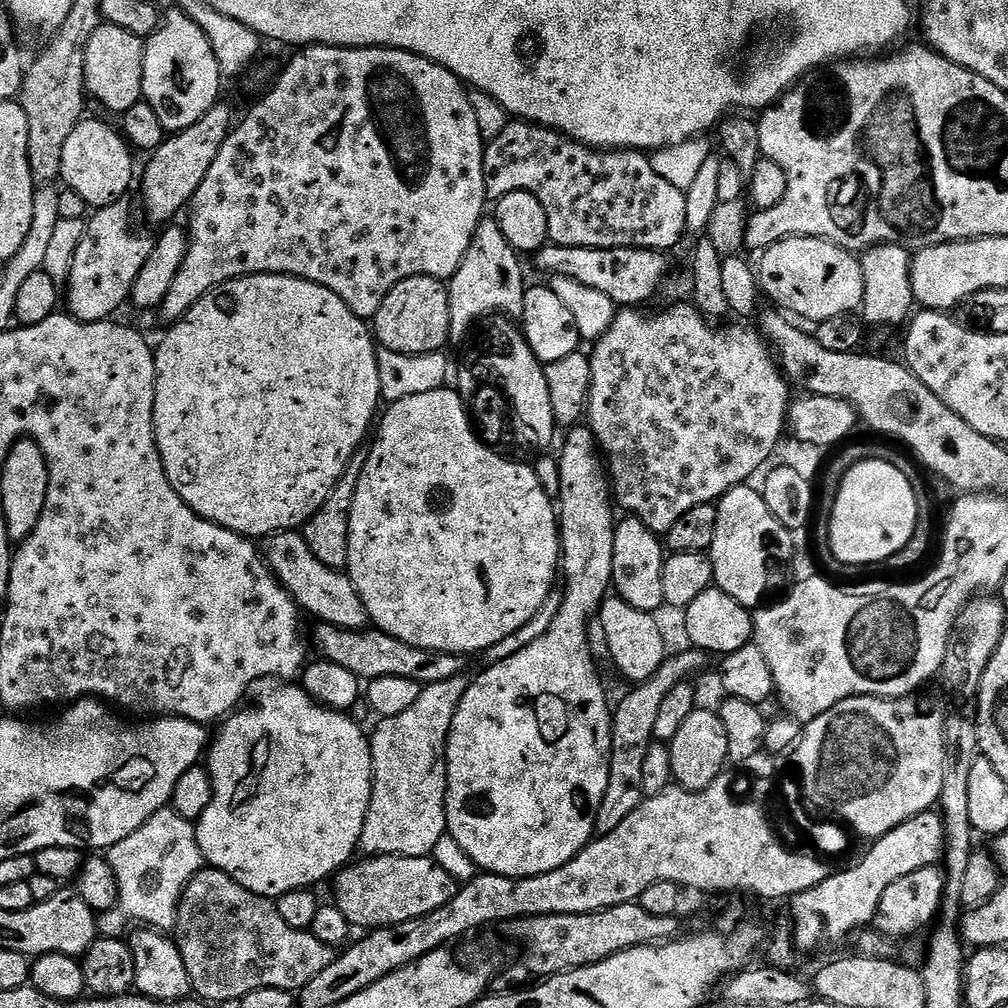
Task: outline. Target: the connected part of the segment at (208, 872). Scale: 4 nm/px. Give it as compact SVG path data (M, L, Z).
M211 866L201 867L200 871L194 874L194 878L190 878L190 882L180 895L180 905L176 907L174 939L178 950L182 954L182 962L186 966L186 974L190 974L192 992L201 1001L203 1001L202 999L209 1000L212 1004L228 1004L231 1000L232 1003L239 1002L243 996L250 994L250 990L262 990L263 988L286 990L293 994L299 993L301 988L305 988L308 985L310 978L314 978L314 974L322 974L322 970L326 970L326 966L330 966L330 962L335 960L338 955L337 949L333 945L326 942L318 942L318 938L314 938L312 931L303 932L302 930L294 930L294 926L289 926L278 914L275 899L254 894L250 890L246 890L246 886L238 886L238 882L234 882L234 878L230 878L225 872L220 872L217 868Z

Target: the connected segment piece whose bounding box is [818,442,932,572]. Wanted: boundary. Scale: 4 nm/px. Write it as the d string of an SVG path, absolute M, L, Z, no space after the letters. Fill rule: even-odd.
M845 443L835 453L837 456L829 462L828 469L824 472L824 485L821 488L819 485L818 488L819 495L821 492L822 495L828 496L827 498L836 497L844 473L850 471L854 466L858 466L862 460L888 460L894 466L898 466L898 470L902 470L902 474L906 474L906 478L910 482L910 487L914 490L914 502L918 502L918 522L914 526L914 534L910 534L910 542L906 542L906 546L902 546L902 550L898 550L898 554L894 554L886 562L887 567L892 567L894 571L904 572L907 568L914 567L927 554L928 547L932 544L932 500L928 497L928 488L924 485L923 478L920 477L921 469L918 467L917 461L907 451L899 450L900 452L895 452L894 449L887 448L884 444L852 443Z

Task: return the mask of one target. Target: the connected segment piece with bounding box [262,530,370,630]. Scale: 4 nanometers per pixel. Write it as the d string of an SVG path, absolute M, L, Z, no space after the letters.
M299 531L276 532L267 537L262 544L262 555L272 575L307 615L309 612L310 615L317 616L315 619L321 624L346 630L369 627L368 611L366 606L362 606L362 598L358 598L358 590L354 590L354 582L343 571L322 566L322 562L314 558L310 546L306 546Z

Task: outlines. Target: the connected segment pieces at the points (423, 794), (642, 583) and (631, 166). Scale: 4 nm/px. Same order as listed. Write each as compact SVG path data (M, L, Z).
M461 674L446 678L446 682L423 685L414 701L402 714L383 717L373 732L372 745L372 801L366 810L366 822L362 826L359 851L369 856L426 856L438 846L448 830L446 818L446 790L448 789L448 765L444 763L444 751L448 748L450 726L454 714L462 702L470 683L469 677Z
M625 515L623 519L617 523L616 533L614 534L612 588L615 595L623 598L630 606L634 606L634 610L642 610L643 612L651 612L653 614L659 613L659 608L663 609L665 607L665 602L662 598L662 566L666 559L665 545L657 533L648 529L646 522L642 522L636 516L630 515Z
M513 119L506 126L506 130L502 130L502 134L498 134L498 138L487 141L484 149L484 181L488 191L488 200L492 202L501 200L503 196L511 192L534 194L534 198L538 198L538 202L542 202L542 206L546 210L548 238L553 244L582 246L583 248L652 248L656 252L668 252L683 236L686 236L688 223L686 222L685 189L670 186L670 182L666 182L666 178L658 178L651 159L643 151L634 148L617 148L615 150L589 148L587 144L569 140L561 132L555 132L552 128L544 128L541 124L529 124L527 120Z

